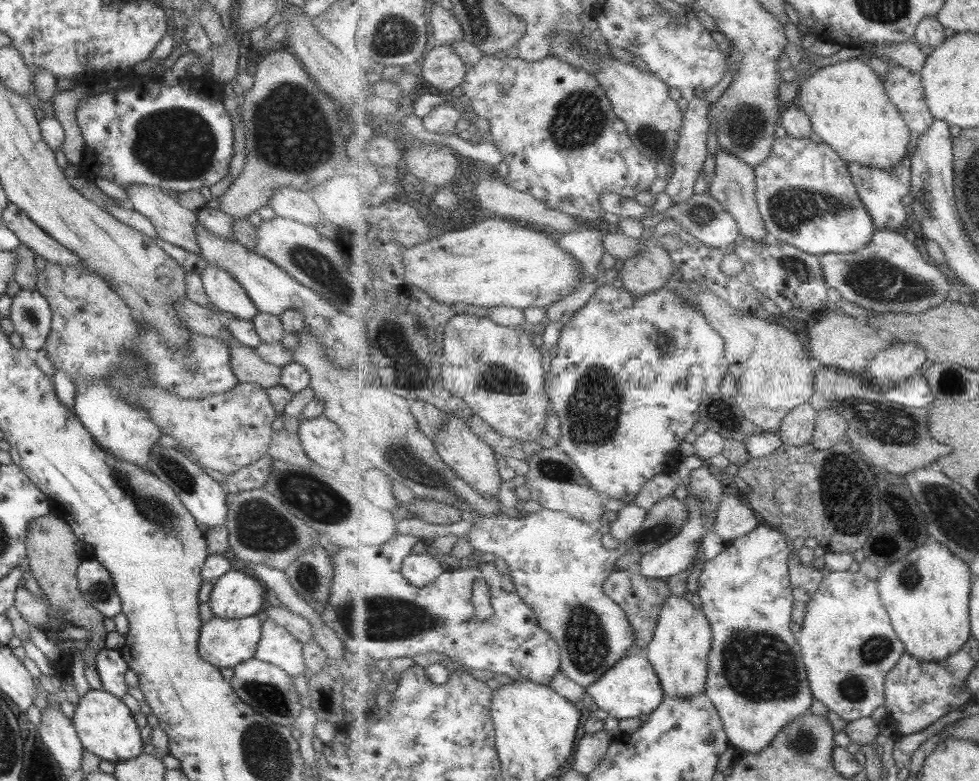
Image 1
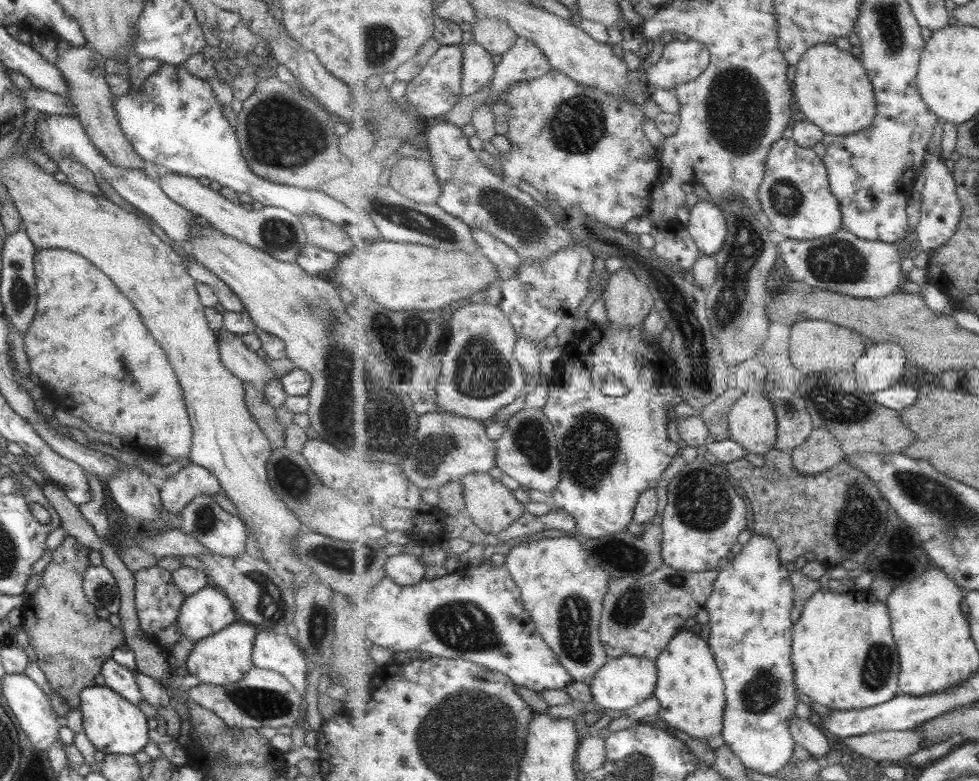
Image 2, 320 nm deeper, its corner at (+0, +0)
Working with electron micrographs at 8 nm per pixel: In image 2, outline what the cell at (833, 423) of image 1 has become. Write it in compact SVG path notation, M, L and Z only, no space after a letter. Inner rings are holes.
M825 428L814 429L801 446L790 452L797 471L803 475L819 475L848 460L837 437Z

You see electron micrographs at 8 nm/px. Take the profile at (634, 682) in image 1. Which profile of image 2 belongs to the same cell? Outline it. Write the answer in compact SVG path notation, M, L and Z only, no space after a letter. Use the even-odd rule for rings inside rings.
M635 655L611 657L593 677L589 684L590 692L593 700L603 709L629 710L654 695L658 683L658 674L656 660L649 657Z

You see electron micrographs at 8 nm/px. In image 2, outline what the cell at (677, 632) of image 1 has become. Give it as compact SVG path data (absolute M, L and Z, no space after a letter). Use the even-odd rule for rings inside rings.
M682 628L656 658L656 663L659 674L654 695L661 703L659 718L669 727L682 730L702 742L721 735L728 696L724 677L709 642L705 642L699 634Z

